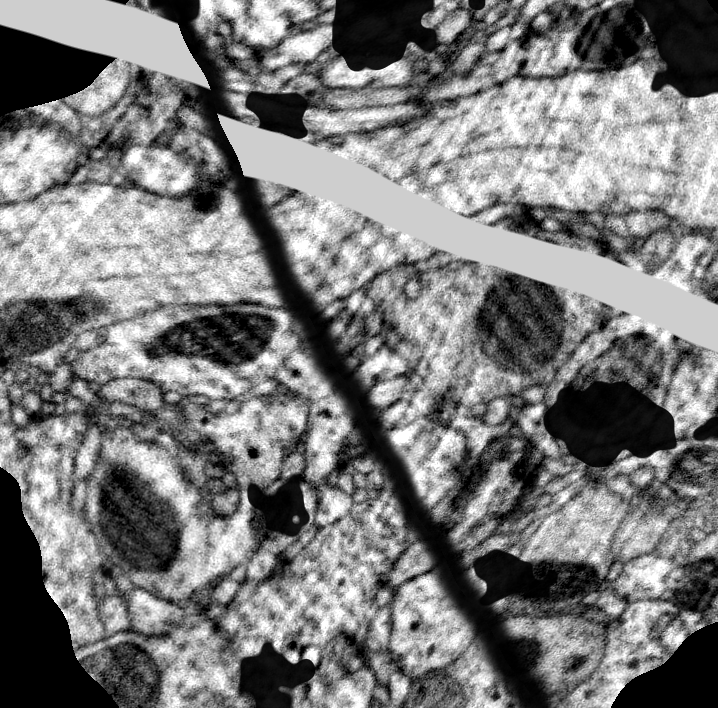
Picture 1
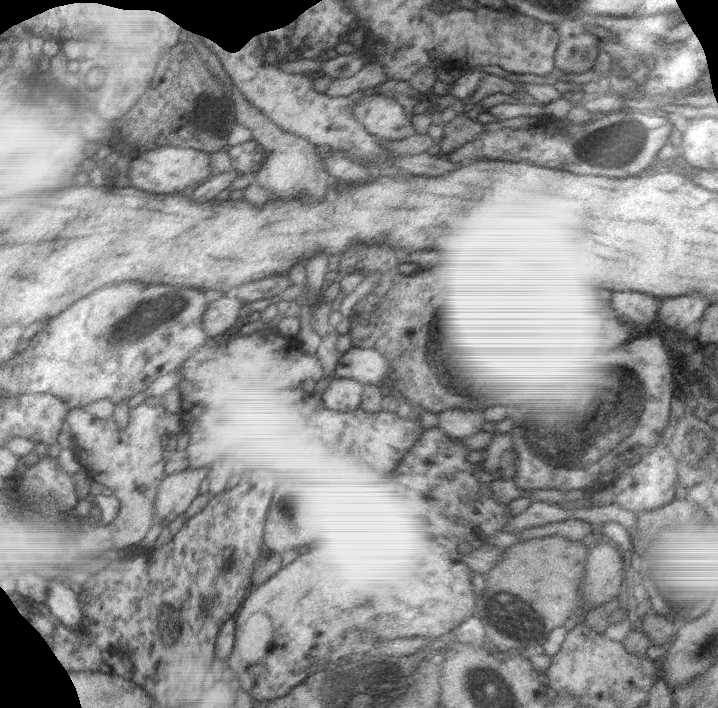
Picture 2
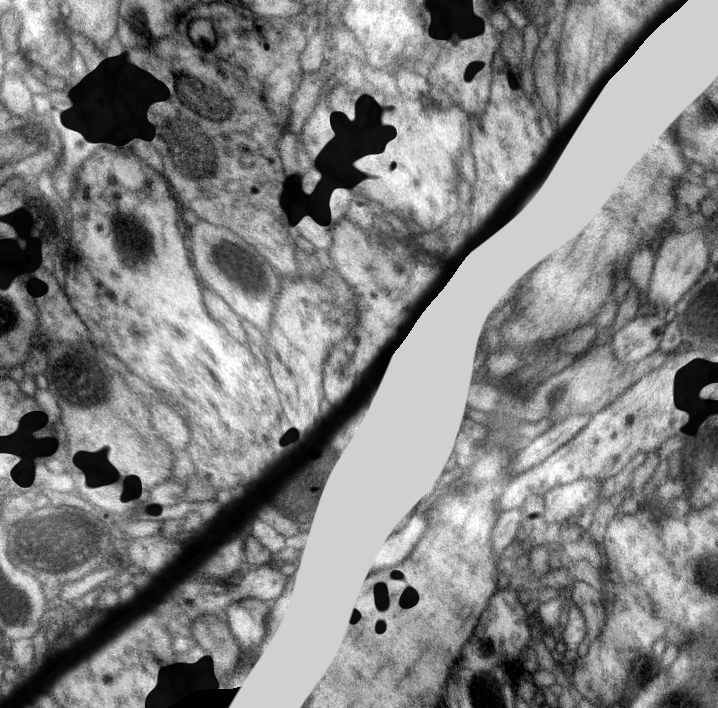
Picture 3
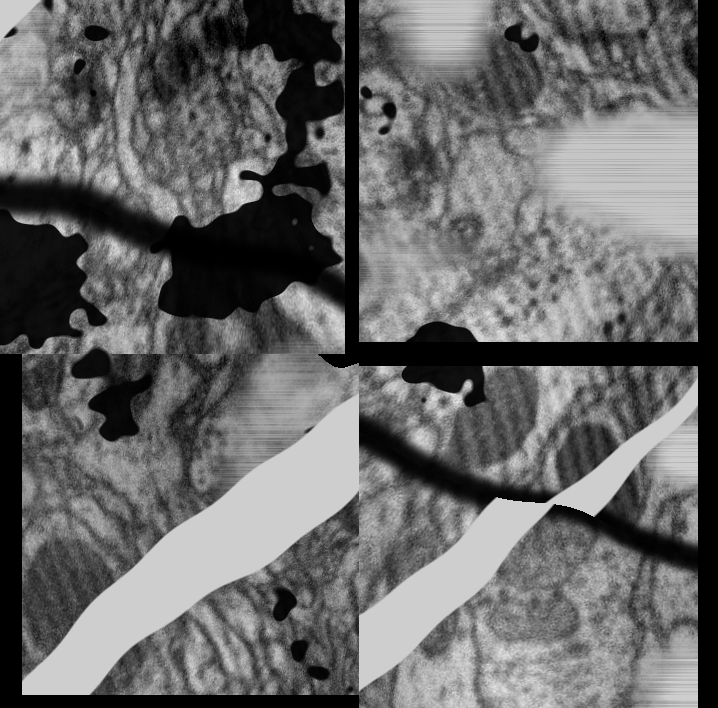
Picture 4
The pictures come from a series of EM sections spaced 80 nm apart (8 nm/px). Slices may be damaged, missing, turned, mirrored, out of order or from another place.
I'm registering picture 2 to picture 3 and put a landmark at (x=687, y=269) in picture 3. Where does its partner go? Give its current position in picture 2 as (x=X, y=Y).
(x=189, y=161)

